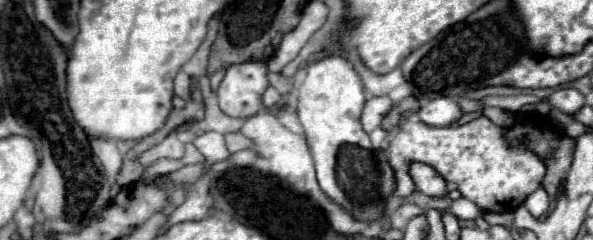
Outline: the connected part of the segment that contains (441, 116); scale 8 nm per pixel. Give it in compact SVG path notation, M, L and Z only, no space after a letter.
M435 98L431 102L427 102L419 112L417 118L429 126L451 126L455 124L459 118L463 116L459 104L451 98Z

